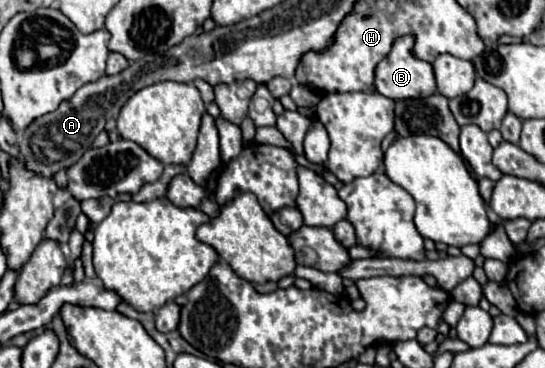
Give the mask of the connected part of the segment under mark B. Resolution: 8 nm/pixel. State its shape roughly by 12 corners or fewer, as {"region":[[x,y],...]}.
{"region":[[398,38],[376,66],[376,92],[390,100],[436,94],[432,66]]}

